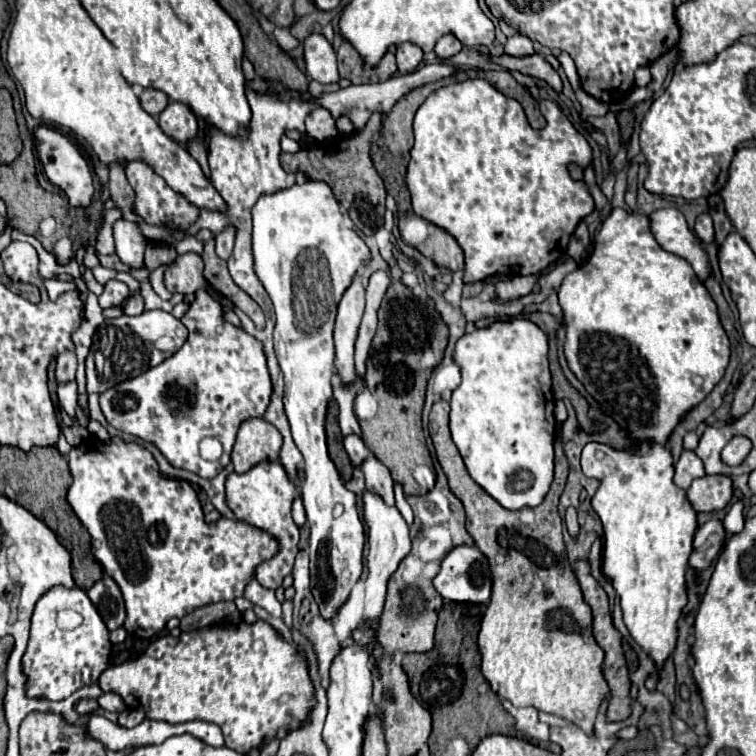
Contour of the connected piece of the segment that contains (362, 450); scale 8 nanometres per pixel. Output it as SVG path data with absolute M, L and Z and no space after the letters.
M351 433L351 435L345 437L345 451L347 451L353 467L359 467L359 465L363 463L363 459L369 455L367 445L365 445L363 439L361 439L359 435L355 435L355 433Z

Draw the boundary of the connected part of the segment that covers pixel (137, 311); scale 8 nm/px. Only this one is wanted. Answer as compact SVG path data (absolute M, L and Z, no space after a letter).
M139 293L131 295L125 303L123 303L123 311L125 315L141 315L145 309L145 303L143 303L143 297Z

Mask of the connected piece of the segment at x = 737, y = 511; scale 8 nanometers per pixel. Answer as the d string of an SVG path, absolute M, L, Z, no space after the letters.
M737 499L737 501L731 505L729 513L725 515L723 525L725 525L725 531L727 531L727 533L739 533L739 531L743 529L743 523L745 523L745 519L743 519L743 501Z

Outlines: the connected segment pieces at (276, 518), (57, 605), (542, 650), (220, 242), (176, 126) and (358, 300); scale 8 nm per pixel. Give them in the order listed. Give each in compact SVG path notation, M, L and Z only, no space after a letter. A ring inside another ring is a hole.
M263 461L263 463L255 465L253 469L249 469L247 473L241 473L241 475L231 473L225 481L225 489L227 489L227 505L231 507L235 517L251 527L267 531L279 543L277 555L273 555L273 559L267 559L265 563L257 565L255 577L263 587L269 587L269 589L281 587L283 577L293 571L295 555L299 551L299 547L297 547L299 545L299 527L295 525L295 521L291 517L291 503L297 497L295 485L287 477L285 469L279 461Z
M61 585L49 589L35 605L29 645L21 659L21 667L27 677L25 695L49 701L63 701L71 697L77 689L97 683L99 675L111 665L111 649L109 629L83 589L67 589ZM59 615L63 621L59 621ZM69 615L79 615L79 621L69 621Z
M437 401L429 413L433 447L453 495L459 497L465 507L467 531L487 557L493 575L491 599L479 623L481 673L491 689L515 707L535 707L559 715L583 731L593 731L597 707L609 695L609 687L601 673L603 649L591 637L591 609L583 601L573 569L567 565L565 545L563 541L557 541L563 539L563 521L557 513L559 493L549 491L545 501L533 509L535 521L523 525L519 521L519 511L501 507L469 477L463 459L451 441L447 423L449 403ZM531 548L547 553L549 568L538 566L527 557L529 553L525 551ZM499 555L503 555L503 563L497 563ZM535 577L543 581L543 591L535 589Z
M227 227L223 233L219 233L215 237L215 241L217 241L217 255L221 259L229 259L231 251L233 251L233 237L235 237L233 227Z
M171 101L165 111L159 115L159 127L177 143L179 141L189 141L197 135L199 123L193 111L177 101Z
M357 273L337 309L335 321L335 369L343 383L355 381L353 367L353 345L357 339L357 329L365 309L365 287L361 275Z

